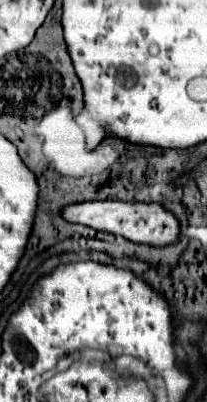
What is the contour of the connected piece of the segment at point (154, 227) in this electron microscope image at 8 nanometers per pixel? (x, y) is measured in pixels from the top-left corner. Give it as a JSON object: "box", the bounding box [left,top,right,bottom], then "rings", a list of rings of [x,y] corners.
{"box":[60,201,178,245],"rings":[[[86,201],[72,203],[62,207],[60,217],[68,223],[80,223],[94,227],[96,231],[108,231],[114,235],[122,235],[134,243],[148,245],[168,245],[178,239],[178,221],[172,213],[164,211],[158,203],[122,203],[122,201]]]}

